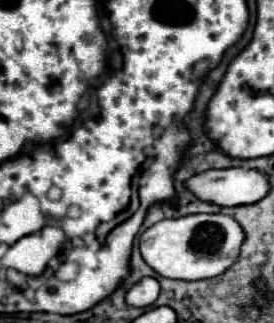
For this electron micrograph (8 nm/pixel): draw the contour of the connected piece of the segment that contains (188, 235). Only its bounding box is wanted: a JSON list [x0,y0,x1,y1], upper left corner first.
[139,214,245,280]

